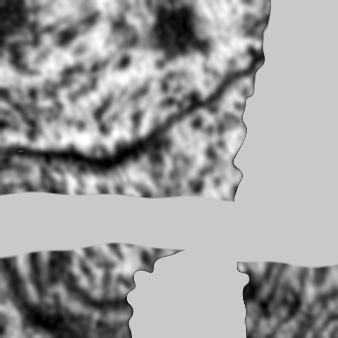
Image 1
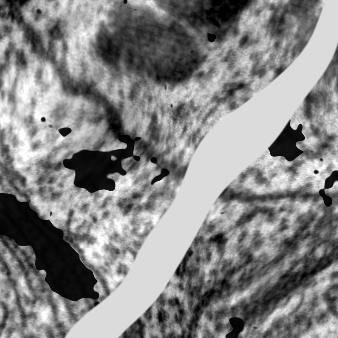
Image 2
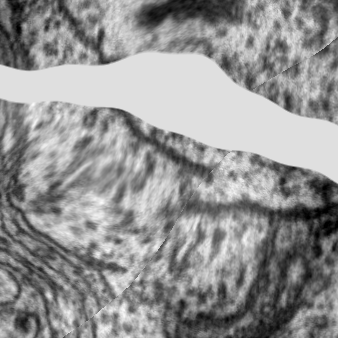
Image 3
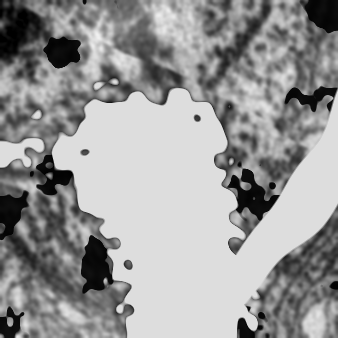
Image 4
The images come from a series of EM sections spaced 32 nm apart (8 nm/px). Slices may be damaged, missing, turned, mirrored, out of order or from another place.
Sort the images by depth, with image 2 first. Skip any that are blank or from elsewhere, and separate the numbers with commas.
2, 3, 1, 4

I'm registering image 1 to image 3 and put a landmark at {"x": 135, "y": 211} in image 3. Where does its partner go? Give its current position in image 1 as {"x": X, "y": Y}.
{"x": 206, "y": 148}

